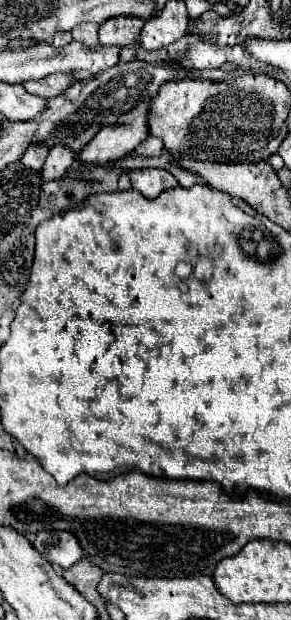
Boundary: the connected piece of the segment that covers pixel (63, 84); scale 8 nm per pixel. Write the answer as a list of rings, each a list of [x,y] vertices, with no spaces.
[[[51,74],[41,80],[27,80],[23,82],[23,88],[31,94],[43,96],[43,98],[55,98],[63,94],[71,86],[71,74]]]

